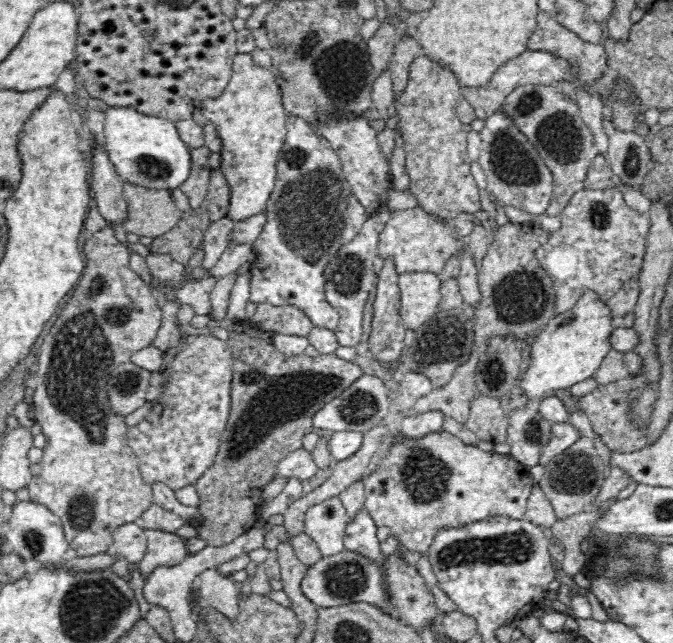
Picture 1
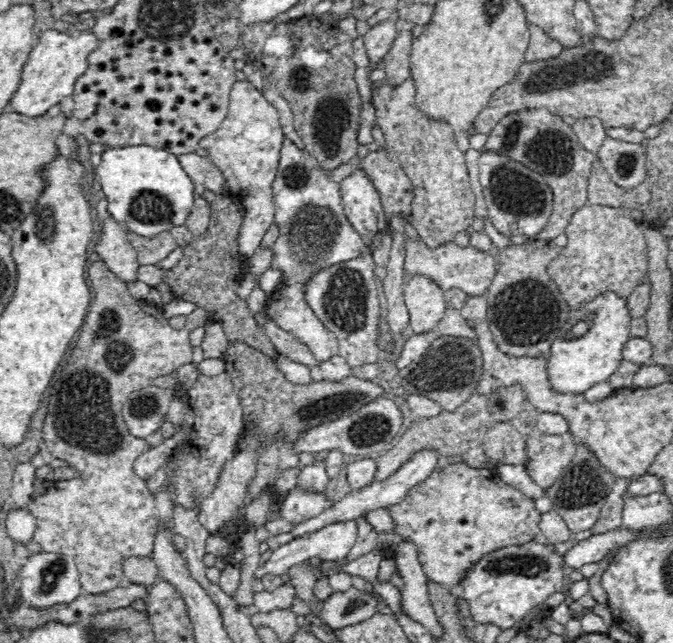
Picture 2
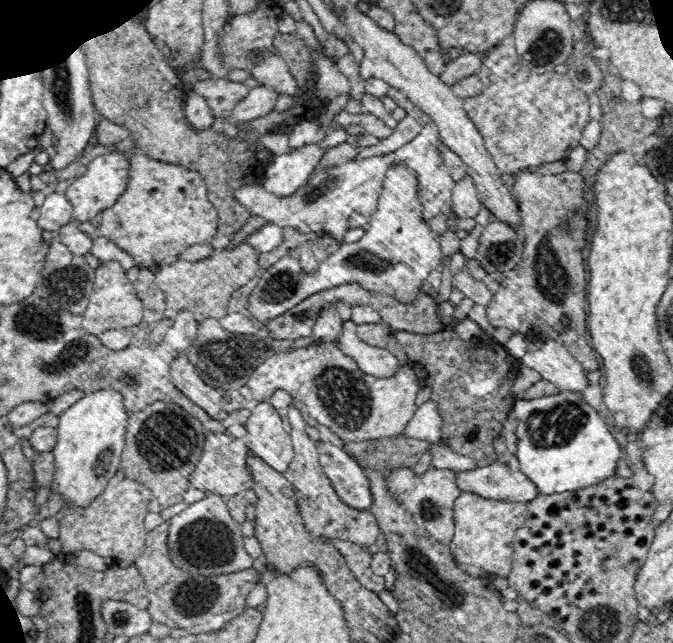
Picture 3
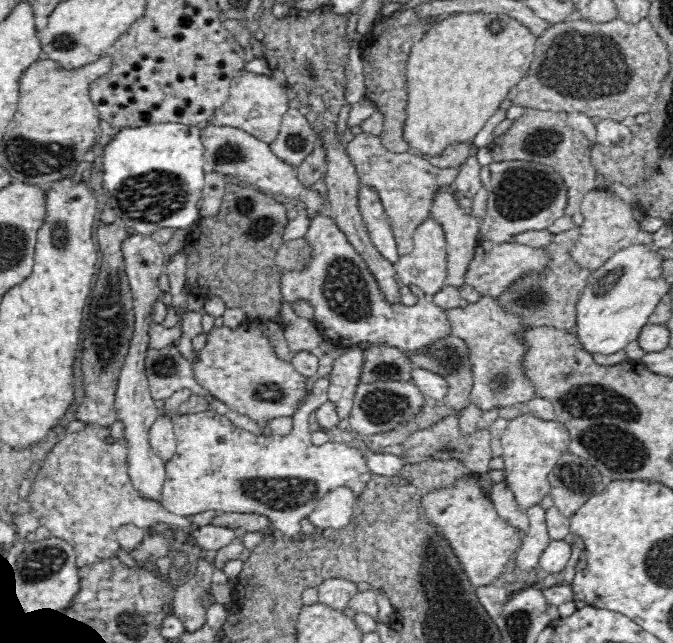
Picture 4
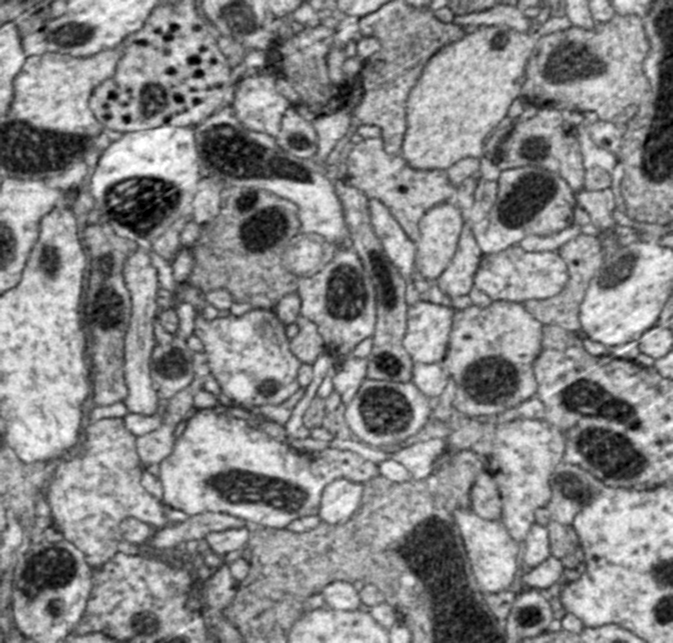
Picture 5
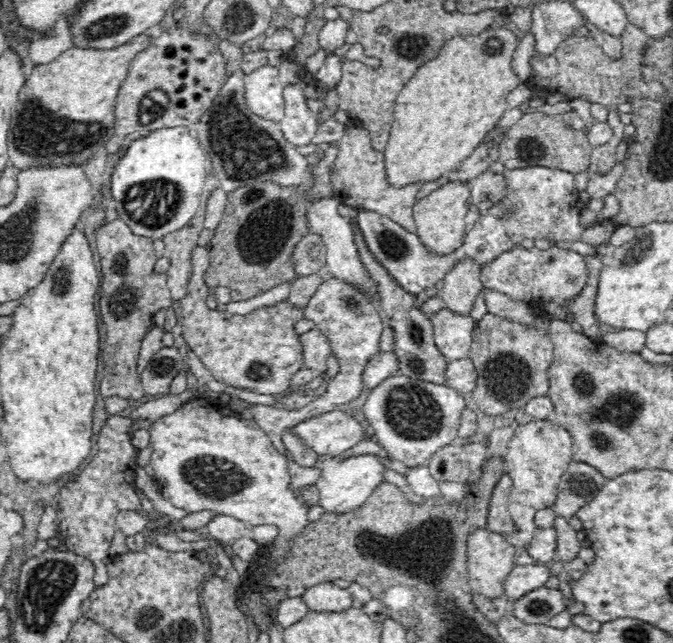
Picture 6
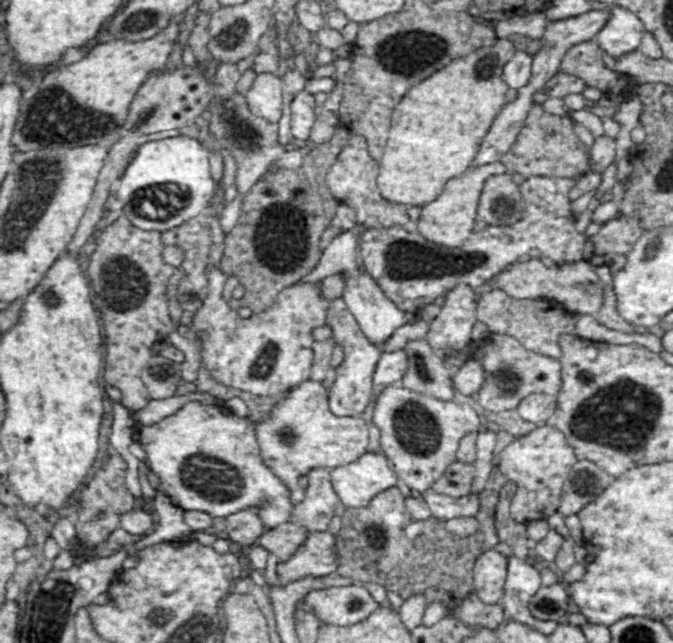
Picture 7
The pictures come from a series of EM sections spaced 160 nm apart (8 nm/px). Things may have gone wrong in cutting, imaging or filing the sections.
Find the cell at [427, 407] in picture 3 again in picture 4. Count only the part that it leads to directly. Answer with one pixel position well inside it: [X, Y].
[229, 150]

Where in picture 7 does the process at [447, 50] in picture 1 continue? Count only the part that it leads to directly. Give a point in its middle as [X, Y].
[436, 132]

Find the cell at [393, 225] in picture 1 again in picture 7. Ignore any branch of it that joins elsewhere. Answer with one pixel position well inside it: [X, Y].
[575, 286]

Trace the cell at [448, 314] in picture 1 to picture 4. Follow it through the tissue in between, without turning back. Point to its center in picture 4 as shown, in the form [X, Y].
[450, 358]

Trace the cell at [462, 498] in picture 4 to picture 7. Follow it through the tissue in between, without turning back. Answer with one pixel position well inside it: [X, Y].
[491, 571]

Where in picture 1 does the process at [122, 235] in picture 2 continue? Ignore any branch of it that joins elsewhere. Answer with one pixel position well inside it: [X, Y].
[108, 190]

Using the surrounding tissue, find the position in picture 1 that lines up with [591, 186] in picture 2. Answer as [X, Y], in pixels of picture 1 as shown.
[595, 173]

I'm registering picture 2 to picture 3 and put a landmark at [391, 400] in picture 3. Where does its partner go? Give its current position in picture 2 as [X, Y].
[302, 288]

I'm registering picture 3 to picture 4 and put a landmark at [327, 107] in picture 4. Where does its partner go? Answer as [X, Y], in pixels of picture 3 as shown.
[416, 557]

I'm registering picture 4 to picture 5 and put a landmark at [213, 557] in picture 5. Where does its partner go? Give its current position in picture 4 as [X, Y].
[213, 558]

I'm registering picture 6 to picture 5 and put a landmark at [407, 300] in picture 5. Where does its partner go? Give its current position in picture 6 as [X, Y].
[414, 301]

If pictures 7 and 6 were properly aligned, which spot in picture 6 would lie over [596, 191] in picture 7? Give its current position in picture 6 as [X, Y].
[594, 182]

